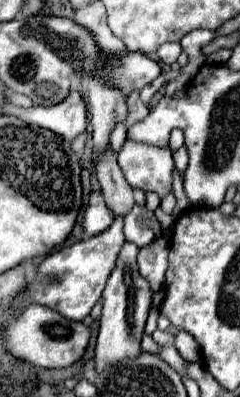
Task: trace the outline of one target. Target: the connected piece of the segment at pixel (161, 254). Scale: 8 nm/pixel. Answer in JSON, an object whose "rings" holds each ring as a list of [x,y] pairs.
{"rings":[[[165,237],[157,239],[153,245],[147,245],[145,249],[139,251],[137,257],[139,273],[151,285],[151,293],[159,293],[165,287],[167,253],[169,253],[169,241]]]}

